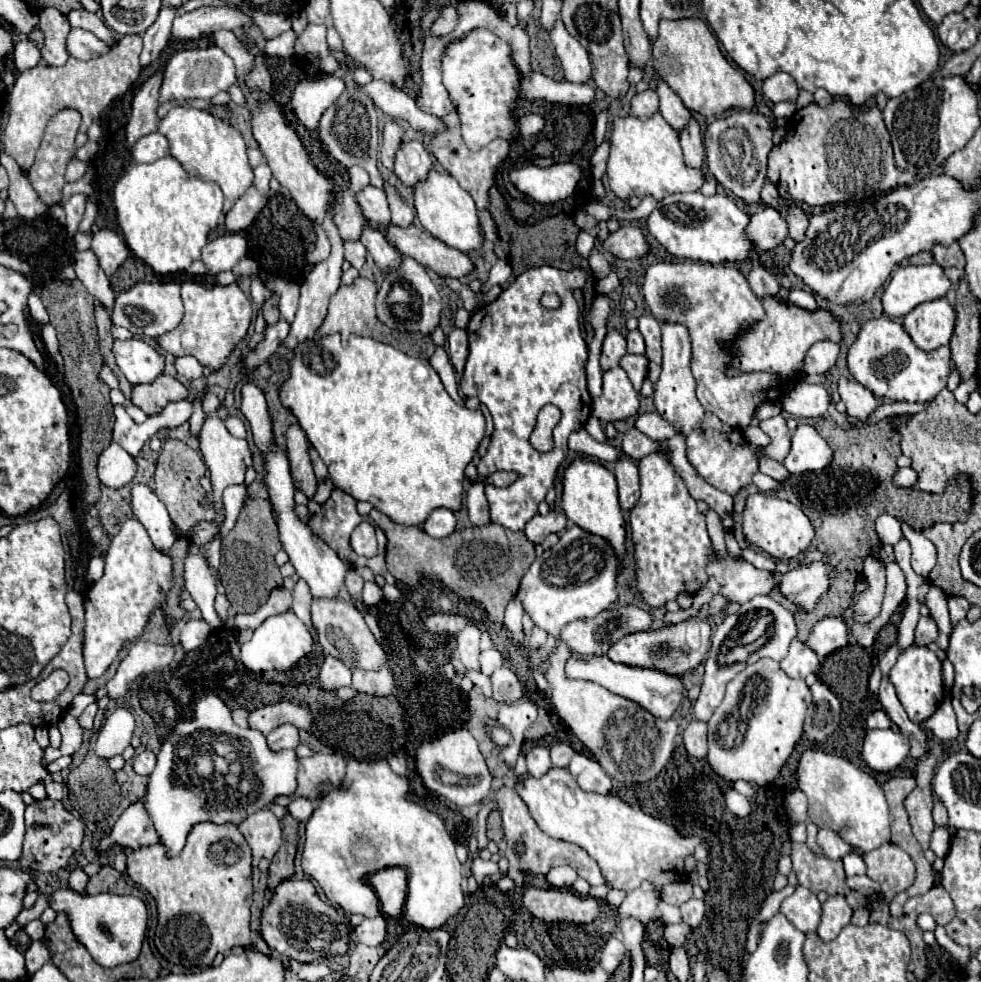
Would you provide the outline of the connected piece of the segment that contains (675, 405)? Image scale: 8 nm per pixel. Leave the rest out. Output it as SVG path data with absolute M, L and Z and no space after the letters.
M661 324L663 328L663 370L655 382L653 404L657 414L677 428L677 434L685 438L687 460L697 470L697 474L721 492L735 496L741 488L753 484L753 474L759 470L759 454L773 458L783 464L791 448L791 430L785 418L779 414L775 418L763 420L759 426L771 438L767 446L753 446L745 440L739 428L725 426L715 414L707 412L695 396L695 378L691 374L691 340L685 326Z

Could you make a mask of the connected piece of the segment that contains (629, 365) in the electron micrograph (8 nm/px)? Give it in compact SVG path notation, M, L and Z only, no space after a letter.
M627 354L621 358L621 368L627 372L627 376L637 392L641 390L641 384L647 378L647 366L649 366L649 360L645 356Z

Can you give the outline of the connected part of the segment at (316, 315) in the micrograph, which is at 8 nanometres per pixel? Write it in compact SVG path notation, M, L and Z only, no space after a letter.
M329 210L329 214L325 216L325 220L321 222L329 240L331 240L331 256L325 260L325 262L319 262L313 266L313 270L305 276L305 282L301 284L301 300L299 300L299 310L297 310L297 318L295 322L291 324L291 332L289 336L281 342L285 348L289 350L295 350L299 344L303 344L305 340L313 340L315 332L319 330L319 326L323 324L325 320L325 314L327 314L327 306L329 306L329 300L331 296L337 292L339 288L339 282L341 282L341 264L343 264L343 240L339 238L339 232L333 224L333 210Z

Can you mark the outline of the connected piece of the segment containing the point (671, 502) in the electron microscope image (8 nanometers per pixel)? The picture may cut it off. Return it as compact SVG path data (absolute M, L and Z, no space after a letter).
M649 454L639 462L641 472L641 498L629 514L631 540L635 544L635 596L651 606L659 608L669 600L675 600L681 592L695 594L709 580L705 566L717 558L711 538L707 534L705 516L697 510L685 482L669 464L665 454Z

